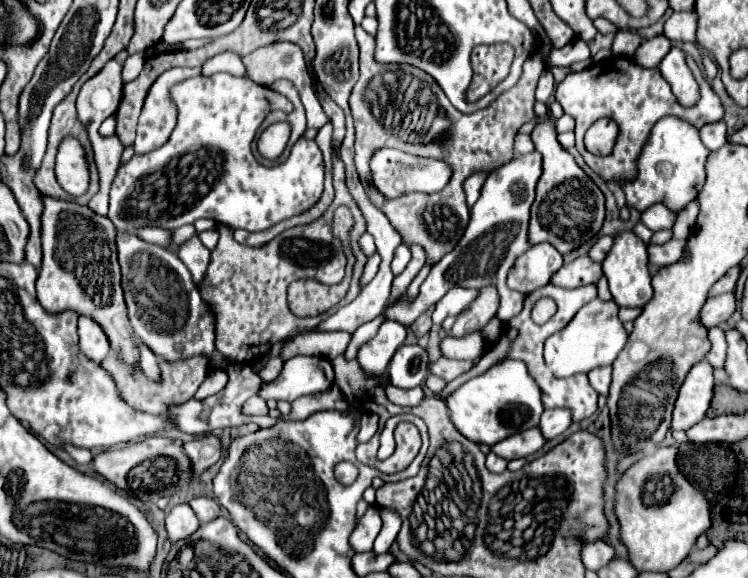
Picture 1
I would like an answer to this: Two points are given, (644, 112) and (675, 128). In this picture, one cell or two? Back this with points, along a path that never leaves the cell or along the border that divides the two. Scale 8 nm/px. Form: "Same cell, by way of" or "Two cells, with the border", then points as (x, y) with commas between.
Two cells, with the border (640, 155), (641, 149), (644, 147), (652, 131), (652, 126), (658, 120), (664, 118), (664, 116), (681, 118), (698, 129)

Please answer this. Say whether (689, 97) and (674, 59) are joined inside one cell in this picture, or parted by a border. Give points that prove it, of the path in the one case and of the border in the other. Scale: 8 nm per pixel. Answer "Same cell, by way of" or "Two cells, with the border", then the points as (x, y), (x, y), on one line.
Same cell, by way of (669, 67)

